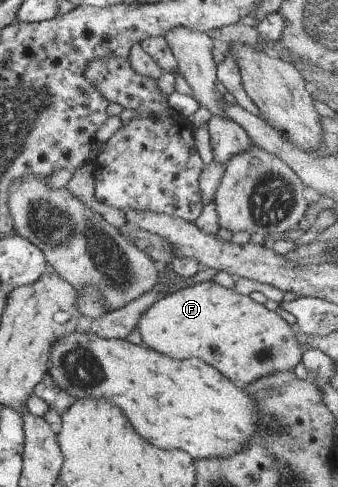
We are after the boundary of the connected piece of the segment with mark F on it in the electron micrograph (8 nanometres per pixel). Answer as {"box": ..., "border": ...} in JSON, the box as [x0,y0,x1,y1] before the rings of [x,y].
{"box":[136,281,303,383],"border":[[[203,281],[163,296],[139,317],[136,327],[147,348],[177,360],[195,357],[233,383],[249,383],[272,372],[293,370],[301,361],[303,351],[296,341],[295,328],[289,317],[279,311],[268,311],[248,296],[239,295],[213,281]]]}

